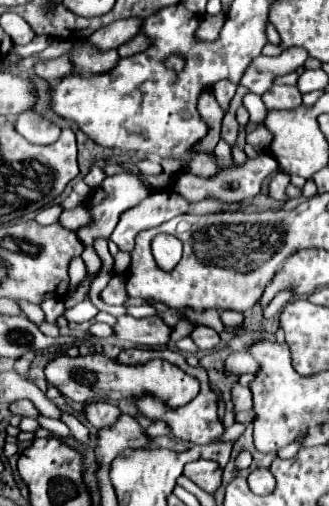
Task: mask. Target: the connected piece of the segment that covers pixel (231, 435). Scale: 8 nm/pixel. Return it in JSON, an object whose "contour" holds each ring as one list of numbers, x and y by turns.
{"contour":[[234,423,232,426,225,428,224,433,219,437,217,442,223,443,232,441,235,442,245,430,245,424]]}

